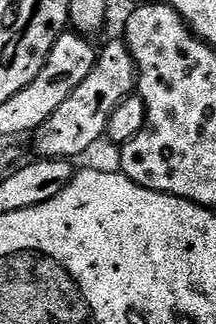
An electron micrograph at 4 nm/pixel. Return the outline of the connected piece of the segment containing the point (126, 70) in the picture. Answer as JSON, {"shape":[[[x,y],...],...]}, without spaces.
{"shape":[[[124,41],[109,42],[105,47],[102,45],[95,68],[91,68],[87,80],[83,80],[83,84],[79,84],[79,88],[75,88],[75,92],[71,92],[71,96],[67,96],[67,101],[53,113],[51,120],[47,120],[38,130],[33,131],[31,141],[33,141],[34,155],[37,158],[77,160],[80,154],[87,153],[100,138],[106,137],[109,121],[115,112],[115,108],[119,108],[119,104],[123,104],[123,100],[134,93],[136,85],[137,65]]]}

